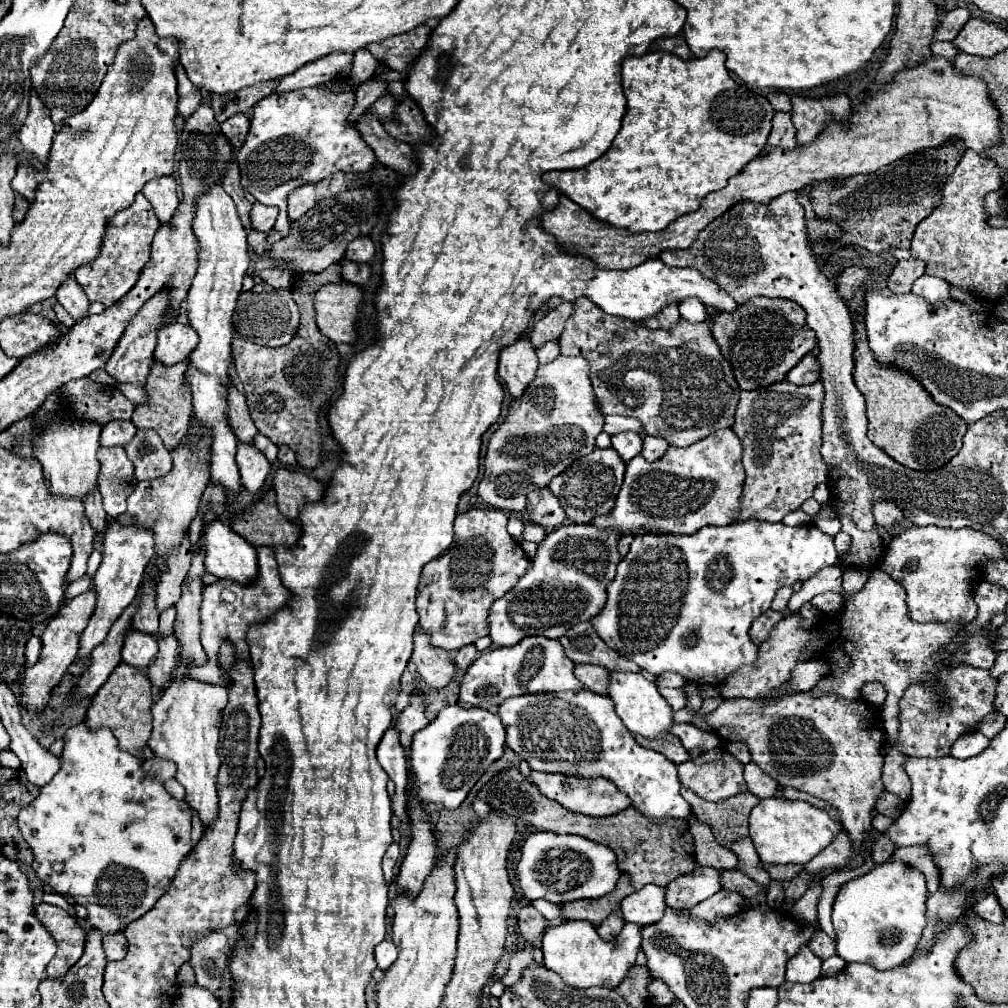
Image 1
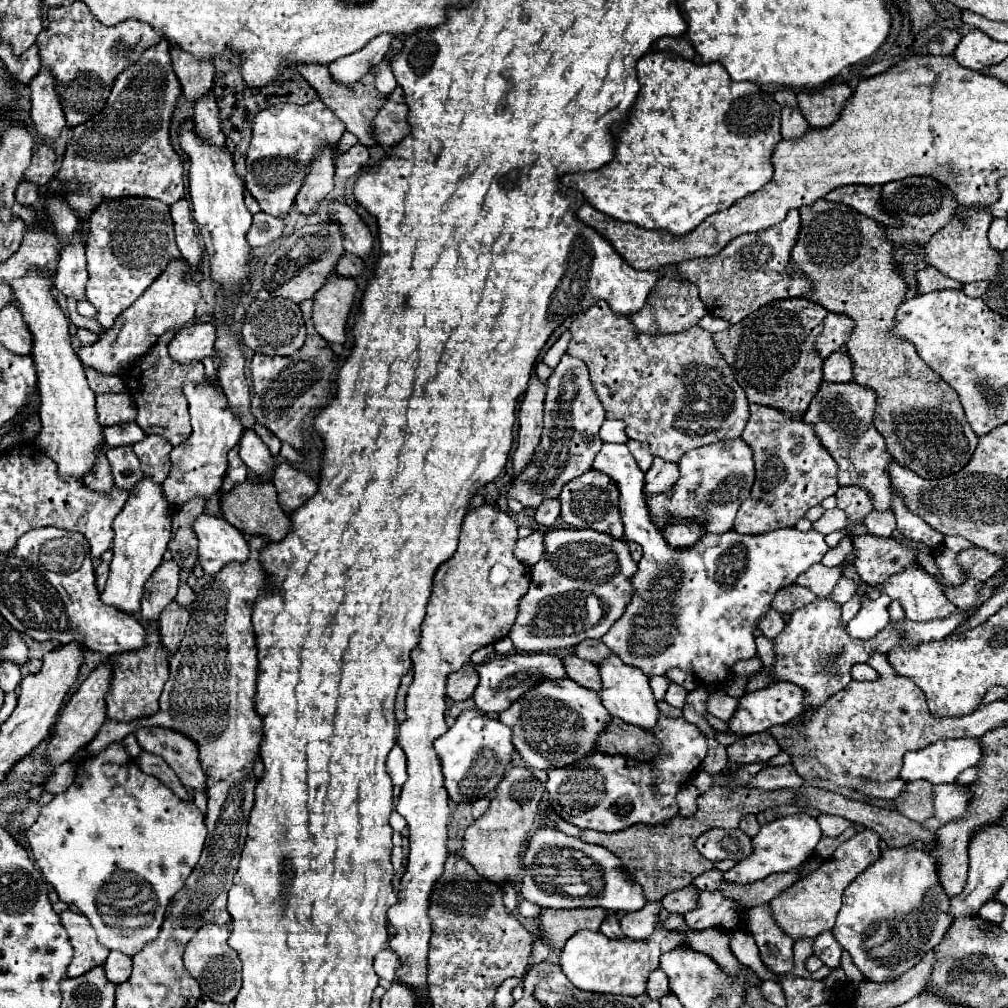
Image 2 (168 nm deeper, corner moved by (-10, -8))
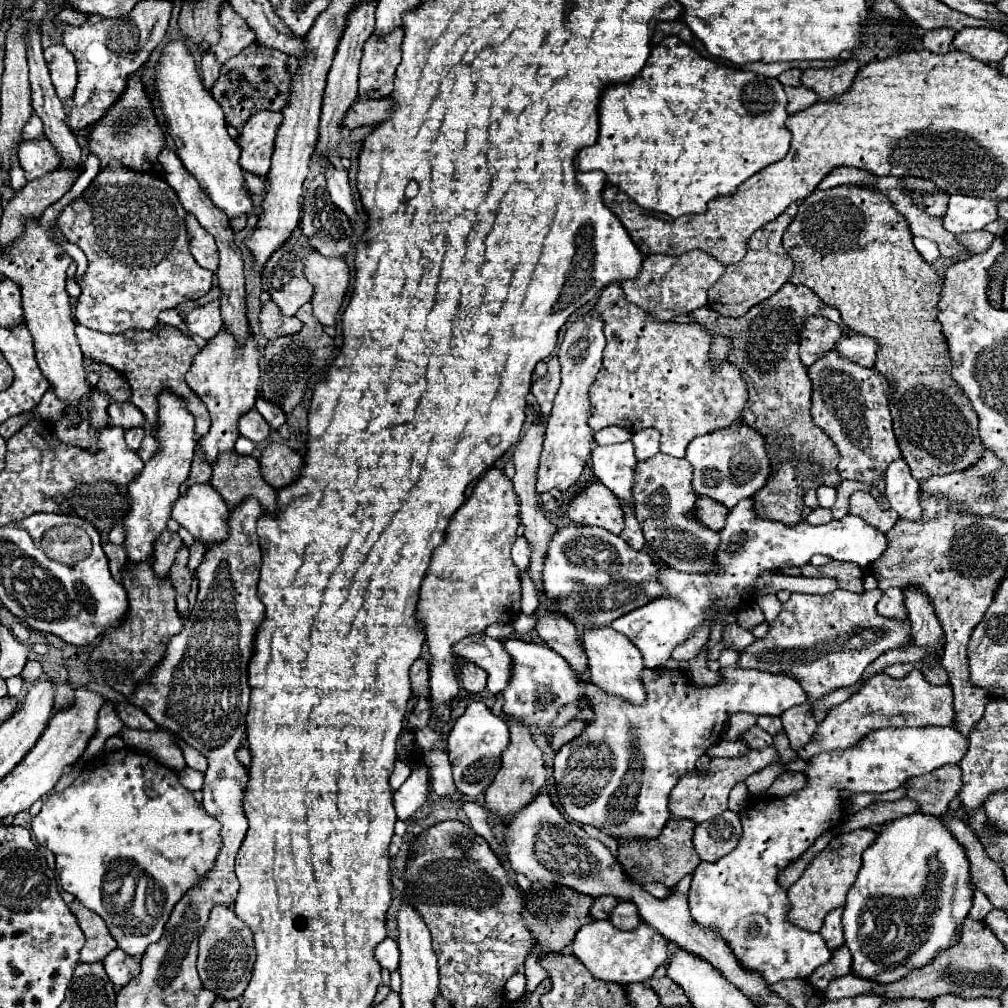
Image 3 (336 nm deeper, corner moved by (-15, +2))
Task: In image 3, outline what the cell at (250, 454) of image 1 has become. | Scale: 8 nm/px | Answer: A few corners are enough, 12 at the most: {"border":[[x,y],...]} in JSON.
{"border":[[255,409],[239,419],[239,431],[253,443],[269,437],[269,425]]}

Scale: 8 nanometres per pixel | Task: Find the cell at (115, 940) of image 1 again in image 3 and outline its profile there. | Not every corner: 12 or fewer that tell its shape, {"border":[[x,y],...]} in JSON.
{"border":[[113,949],[105,971],[113,985],[127,985],[139,975],[139,957]]}

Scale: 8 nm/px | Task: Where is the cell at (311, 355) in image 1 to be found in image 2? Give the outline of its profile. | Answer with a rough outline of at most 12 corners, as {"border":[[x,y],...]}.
{"border":[[312,325],[288,357],[256,353],[252,415],[302,447],[300,427],[328,405],[336,355]]}

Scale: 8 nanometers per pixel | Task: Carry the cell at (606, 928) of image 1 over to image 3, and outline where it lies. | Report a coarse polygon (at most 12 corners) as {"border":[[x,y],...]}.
{"border":[[611,895],[597,897],[591,915],[607,919],[617,907],[619,899]]}

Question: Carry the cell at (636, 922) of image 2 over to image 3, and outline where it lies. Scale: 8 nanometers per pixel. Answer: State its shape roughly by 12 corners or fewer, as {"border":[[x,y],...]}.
{"border":[[631,901],[611,911],[609,921],[621,931],[641,925],[639,911]]}

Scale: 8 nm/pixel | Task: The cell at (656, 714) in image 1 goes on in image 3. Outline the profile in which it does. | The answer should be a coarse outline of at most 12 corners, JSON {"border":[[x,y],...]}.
{"border":[[611,627],[585,629],[591,683],[643,705],[641,651]]}

